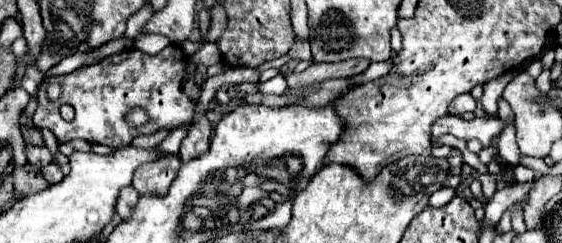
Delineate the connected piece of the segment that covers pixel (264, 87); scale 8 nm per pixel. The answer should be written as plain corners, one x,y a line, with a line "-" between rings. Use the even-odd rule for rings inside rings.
276,75
274,79
266,81
266,83
258,83
258,91
260,93
272,93
272,95
282,95
286,91
286,79
282,79
282,75

